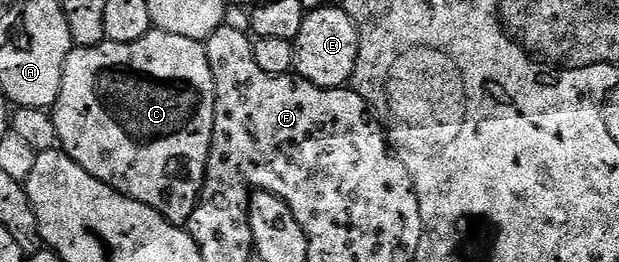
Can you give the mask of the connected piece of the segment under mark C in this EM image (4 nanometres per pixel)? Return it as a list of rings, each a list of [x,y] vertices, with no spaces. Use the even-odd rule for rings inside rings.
[[[152,28],[144,38],[133,44],[117,44],[105,40],[99,46],[73,48],[65,60],[65,68],[61,76],[61,92],[53,107],[53,117],[59,137],[59,146],[63,153],[77,164],[81,164],[81,168],[85,168],[85,172],[89,172],[89,176],[101,180],[117,193],[124,194],[127,198],[132,198],[153,208],[174,226],[186,227],[187,222],[193,216],[195,205],[199,203],[199,193],[203,191],[203,181],[207,175],[207,161],[213,140],[213,120],[215,119],[213,72],[209,68],[207,47],[203,42],[189,40],[189,36],[173,36],[164,30]]]

